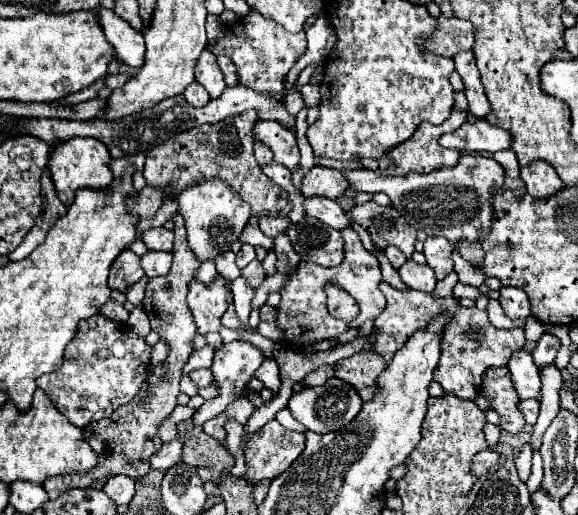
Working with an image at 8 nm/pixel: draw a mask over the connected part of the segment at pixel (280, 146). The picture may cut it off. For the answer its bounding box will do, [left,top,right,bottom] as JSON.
[253,121,299,169]

